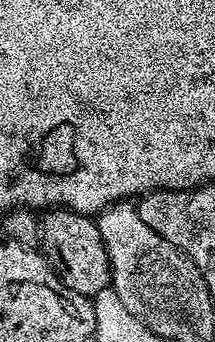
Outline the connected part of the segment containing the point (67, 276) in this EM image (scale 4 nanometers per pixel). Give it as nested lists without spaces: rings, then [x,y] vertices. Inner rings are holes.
[[[50,208],[41,215],[40,221],[42,224],[40,252],[69,290],[92,300],[100,292],[111,289],[108,252],[104,248],[98,223],[91,215]]]

